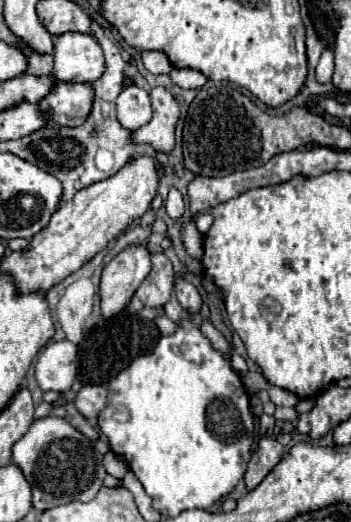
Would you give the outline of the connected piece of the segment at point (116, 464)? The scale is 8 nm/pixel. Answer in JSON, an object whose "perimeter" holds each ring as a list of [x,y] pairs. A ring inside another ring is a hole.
{"perimeter":[[[109,451],[109,453],[105,453],[105,455],[103,455],[103,465],[105,465],[107,473],[109,473],[109,475],[113,475],[113,477],[117,477],[117,479],[123,479],[123,477],[125,477],[125,473],[129,471],[129,467],[127,467],[125,459],[123,459],[123,457],[119,457],[119,455],[115,455],[113,451]]]}

